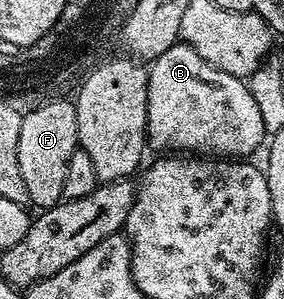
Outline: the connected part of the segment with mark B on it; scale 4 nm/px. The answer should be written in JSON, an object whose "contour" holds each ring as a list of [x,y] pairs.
{"contour":[[[185,42],[164,50],[148,68],[146,138],[149,147],[154,149],[162,144],[163,151],[177,151],[178,128],[198,128],[194,132],[195,153],[234,160],[251,157],[248,155],[265,143],[267,135],[249,83],[233,71],[200,58],[191,44]]]}

